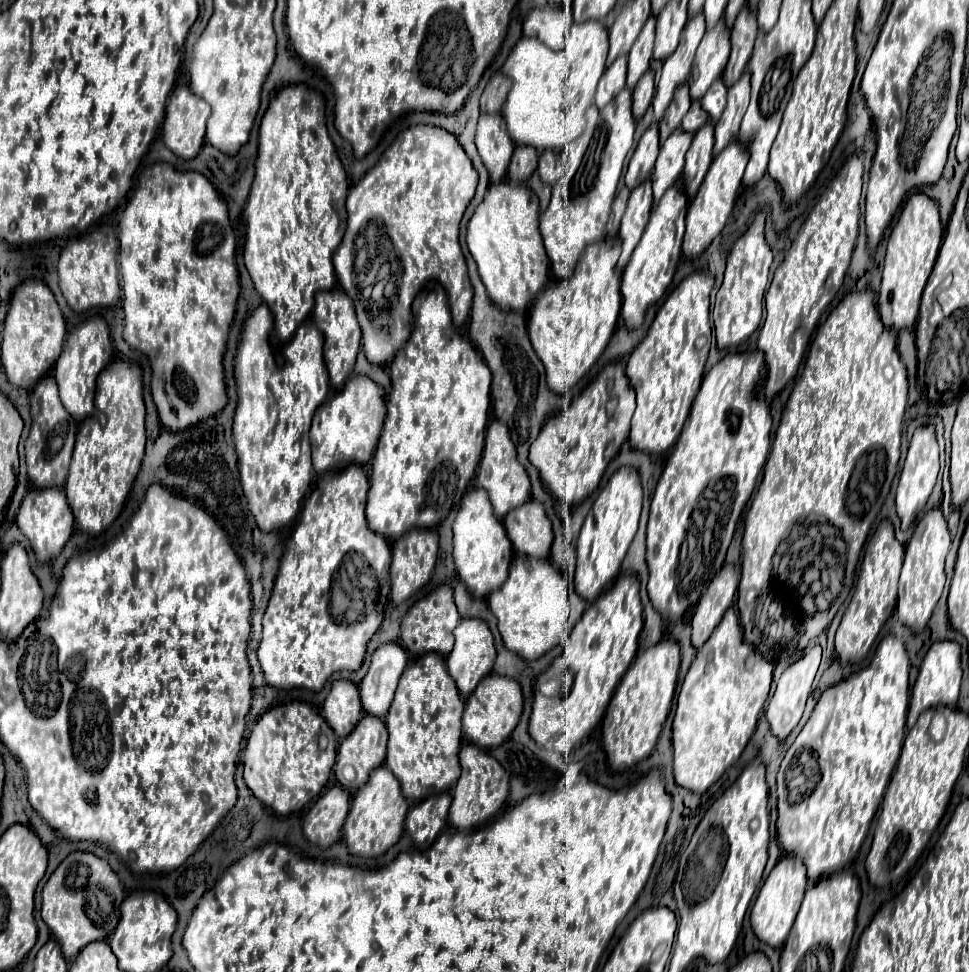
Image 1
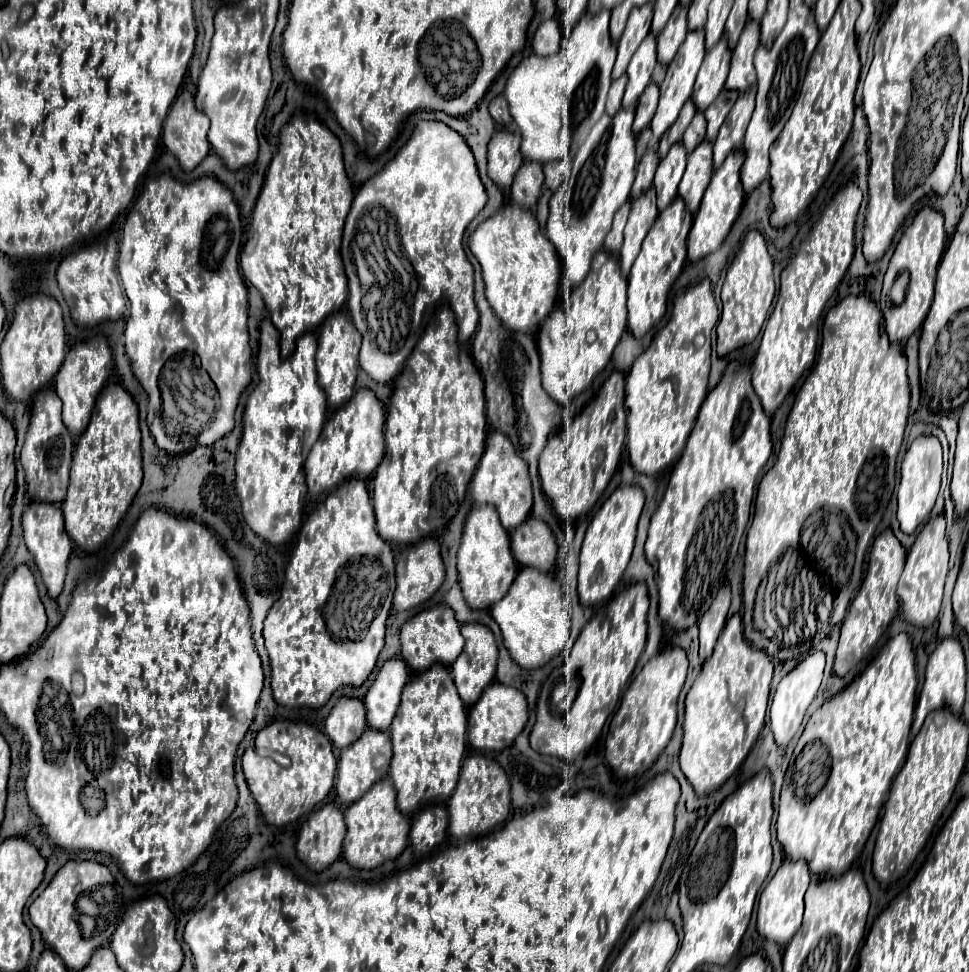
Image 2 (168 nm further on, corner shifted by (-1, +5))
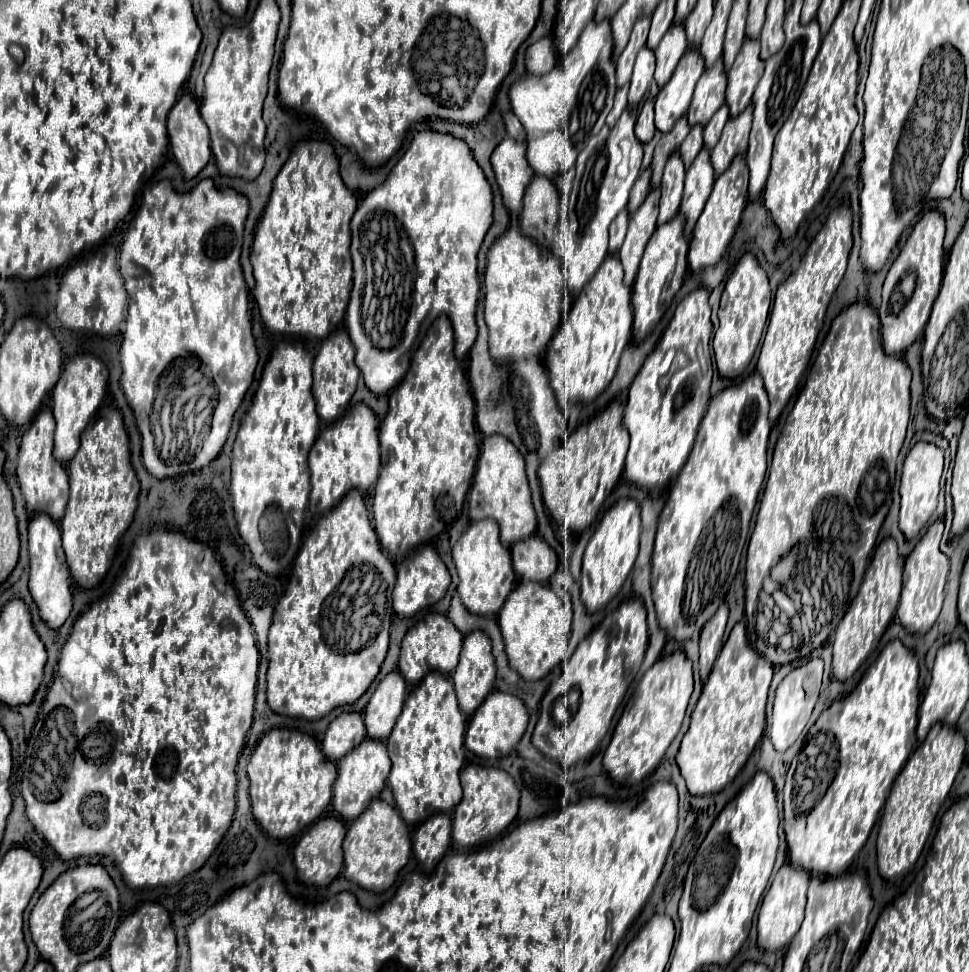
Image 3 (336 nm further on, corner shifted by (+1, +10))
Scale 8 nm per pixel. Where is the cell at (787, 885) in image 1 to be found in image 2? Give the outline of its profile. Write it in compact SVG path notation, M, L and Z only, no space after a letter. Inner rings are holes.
M784 859L780 869L774 873L774 877L768 881L764 887L760 901L758 901L758 933L774 941L778 945L788 945L792 935L798 931L802 923L802 913L804 913L804 893L810 883L810 869L806 861L790 861Z

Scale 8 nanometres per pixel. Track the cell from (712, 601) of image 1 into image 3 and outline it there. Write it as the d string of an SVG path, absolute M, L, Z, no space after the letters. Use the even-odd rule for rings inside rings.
M722 604L714 618L706 622L700 634L700 676L702 680L708 678L722 646L724 646L724 630L726 630L726 620L728 620L728 606Z

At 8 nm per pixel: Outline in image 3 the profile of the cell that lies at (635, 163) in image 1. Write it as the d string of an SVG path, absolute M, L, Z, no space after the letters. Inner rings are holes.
M650 168L648 170L644 170L640 176L638 176L638 182L634 184L634 188L632 188L632 192L630 192L630 202L628 202L628 212L630 214L634 214L638 208L640 208L640 204L646 200L646 196L648 196L648 192L650 192Z

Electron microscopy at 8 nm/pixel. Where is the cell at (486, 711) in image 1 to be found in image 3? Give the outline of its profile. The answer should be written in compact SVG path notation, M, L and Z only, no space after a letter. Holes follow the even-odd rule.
M494 690L490 692L490 698L486 698L486 702L482 702L482 706L470 716L464 744L470 752L474 752L480 758L508 756L524 736L526 726L528 726L528 710L524 702L512 694Z

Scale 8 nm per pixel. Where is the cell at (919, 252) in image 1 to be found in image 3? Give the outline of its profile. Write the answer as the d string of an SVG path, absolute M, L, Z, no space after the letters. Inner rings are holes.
M930 210L926 212L920 222L914 226L906 246L902 248L900 256L894 260L886 282L884 282L884 292L882 292L882 306L880 306L880 324L882 324L882 344L886 354L902 354L908 346L912 346L922 334L924 334L924 326L930 318L932 312L932 304L940 292L942 286L942 276L944 276L944 250L942 250L942 240L944 240L944 218L938 210ZM906 272L916 272L916 290L912 294L912 298L906 302L906 306L898 312L898 314L888 314L888 304L890 304L890 296L894 292L894 288L898 286L900 278Z

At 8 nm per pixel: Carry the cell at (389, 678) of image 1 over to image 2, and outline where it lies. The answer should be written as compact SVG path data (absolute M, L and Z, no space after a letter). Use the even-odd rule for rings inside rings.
M400 657L388 659L374 683L370 685L364 707L366 707L366 719L372 729L386 731L388 723L392 723L392 715L396 713L396 707L400 703L400 693L404 683L408 681L408 665Z

